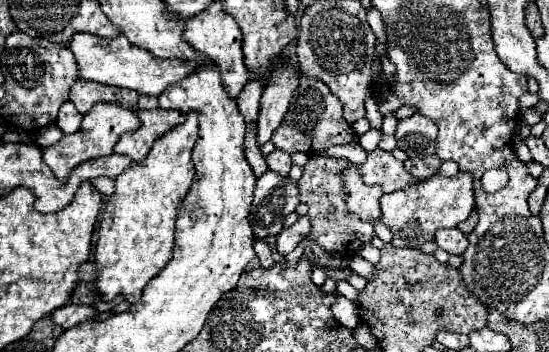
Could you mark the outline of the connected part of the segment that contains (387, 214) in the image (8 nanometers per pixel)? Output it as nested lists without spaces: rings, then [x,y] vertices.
[[[457,173],[455,177],[433,175],[417,187],[409,187],[397,193],[381,197],[381,221],[393,233],[395,247],[421,247],[425,241],[435,239],[435,233],[443,227],[457,227],[467,221],[475,209],[473,177],[469,173]]]

